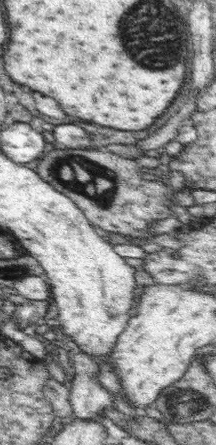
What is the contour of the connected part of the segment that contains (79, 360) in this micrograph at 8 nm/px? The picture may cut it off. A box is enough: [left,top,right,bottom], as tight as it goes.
[67,354,116,421]

